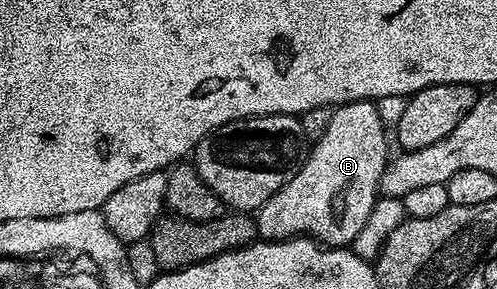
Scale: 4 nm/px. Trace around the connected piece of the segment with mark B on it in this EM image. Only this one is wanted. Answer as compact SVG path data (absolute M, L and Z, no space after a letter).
M348 101L346 105L338 105L333 109L331 123L327 123L327 131L318 141L312 142L307 156L302 160L301 170L267 203L256 210L257 235L263 241L286 241L292 237L312 237L323 245L349 247L363 231L363 223L371 215L371 211L379 204L379 186L386 165L391 160L389 141L385 138L387 126L379 119L376 104L371 101Z

